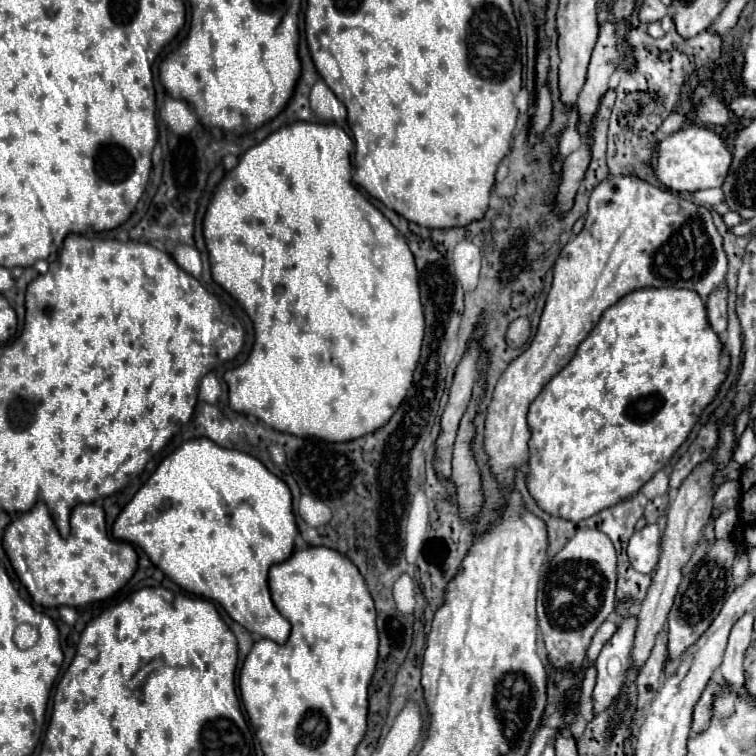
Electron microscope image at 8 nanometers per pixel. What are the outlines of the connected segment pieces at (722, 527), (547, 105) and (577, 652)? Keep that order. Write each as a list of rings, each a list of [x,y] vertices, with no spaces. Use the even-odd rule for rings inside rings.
[[[727,508],[721,512],[721,516],[715,520],[715,538],[729,538],[731,532],[739,528],[739,516],[737,508]]]
[[[545,82],[537,90],[537,100],[535,100],[535,112],[531,118],[531,128],[535,130],[537,136],[551,124],[551,114],[553,114],[553,102],[551,102],[551,90],[549,84]]]
[[[579,528],[577,534],[557,552],[541,576],[537,592],[537,618],[549,664],[561,674],[565,664],[585,664],[585,650],[595,630],[615,610],[617,556],[603,532]]]

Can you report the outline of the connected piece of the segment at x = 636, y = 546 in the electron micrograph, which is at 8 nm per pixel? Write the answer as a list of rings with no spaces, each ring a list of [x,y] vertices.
[[[647,524],[643,530],[637,530],[627,546],[631,566],[641,574],[651,574],[659,560],[659,544],[661,528],[657,524]]]

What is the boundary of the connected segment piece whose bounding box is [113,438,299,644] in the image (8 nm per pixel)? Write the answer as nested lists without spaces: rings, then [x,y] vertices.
[[[209,438],[187,440],[171,452],[113,524],[113,536],[117,540],[141,546],[151,562],[177,586],[189,594],[219,602],[245,630],[277,644],[285,644],[291,624],[277,612],[269,596],[267,576],[273,564],[281,564],[281,560],[289,558],[297,534],[289,486],[271,474],[257,458],[239,450],[221,448]]]

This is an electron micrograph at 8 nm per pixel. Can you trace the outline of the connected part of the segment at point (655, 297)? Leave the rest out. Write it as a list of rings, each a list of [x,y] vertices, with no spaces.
[[[639,288],[639,290],[625,294],[619,302],[609,306],[601,314],[601,320],[591,330],[591,334],[579,344],[573,360],[557,376],[553,376],[553,380],[541,390],[541,394],[533,400],[533,404],[529,408],[527,422],[529,422],[529,428],[531,428],[531,440],[529,440],[531,476],[529,476],[527,488],[529,488],[531,496],[537,500],[539,508],[553,514],[553,516],[561,516],[561,518],[579,522],[579,520],[585,520],[585,518],[589,518],[589,516],[593,516],[593,514],[597,514],[605,508],[619,504],[621,500],[637,494],[639,488],[647,480],[651,480],[657,470],[661,470],[669,464],[671,456],[687,440],[689,432],[699,422],[701,412],[719,394],[719,388],[727,378],[729,364],[731,364],[729,354],[725,352],[725,346],[721,344],[719,336],[713,332],[713,328],[709,324],[709,318],[707,318],[707,312],[705,312],[705,302],[693,290],[687,290],[687,288]]]

